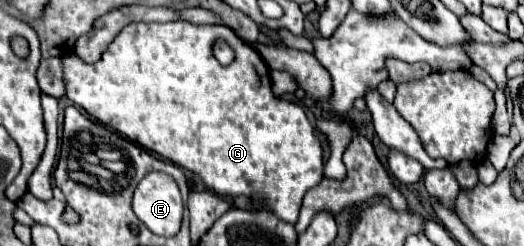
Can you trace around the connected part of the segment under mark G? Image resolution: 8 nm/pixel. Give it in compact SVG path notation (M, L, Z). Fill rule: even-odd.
M176 19L176 21L170 21L170 23L128 23L114 37L114 41L108 45L108 49L104 51L104 57L98 63L88 65L88 63L82 63L74 53L64 55L64 83L66 83L68 99L76 107L84 109L90 117L94 117L96 121L100 121L102 125L106 125L106 127L110 127L110 129L126 135L130 141L142 145L144 149L162 155L164 159L172 161L174 165L180 165L180 167L184 167L188 171L200 175L202 181L206 183L206 187L212 189L218 195L248 195L248 197L262 199L278 215L278 219L282 219L286 223L292 223L294 225L298 221L298 209L300 209L300 203L302 203L304 193L308 189L312 189L314 185L318 185L320 179L322 179L322 175L324 175L322 173L322 169L324 169L324 163L322 163L322 147L318 143L318 137L316 137L314 127L310 125L306 113L296 103L290 103L290 101L284 101L284 99L276 99L272 95L268 67L260 61L260 55L256 53L256 49L250 47L248 43L244 43L232 29L228 29L224 25L194 25L194 23L184 21L184 19ZM218 37L224 37L234 47L234 51L236 51L236 59L228 67L222 67L216 61L216 57L212 55L212 51L210 51L212 43Z

